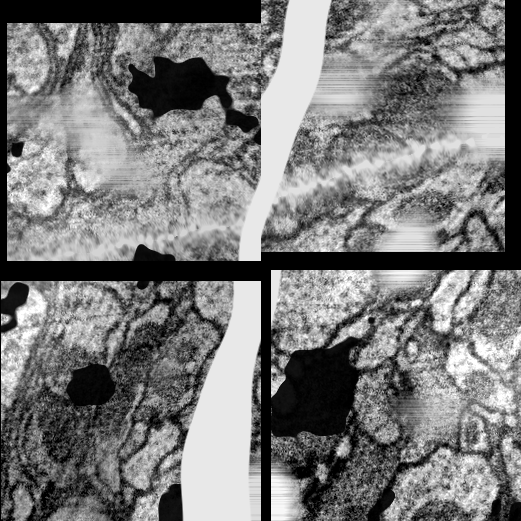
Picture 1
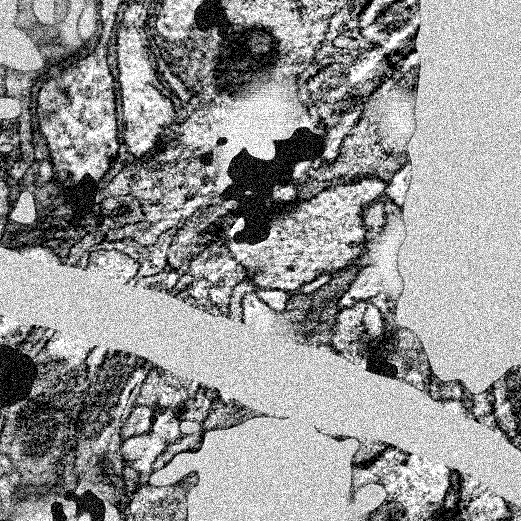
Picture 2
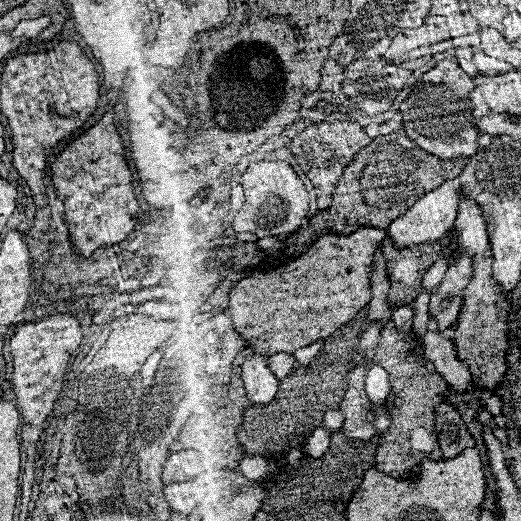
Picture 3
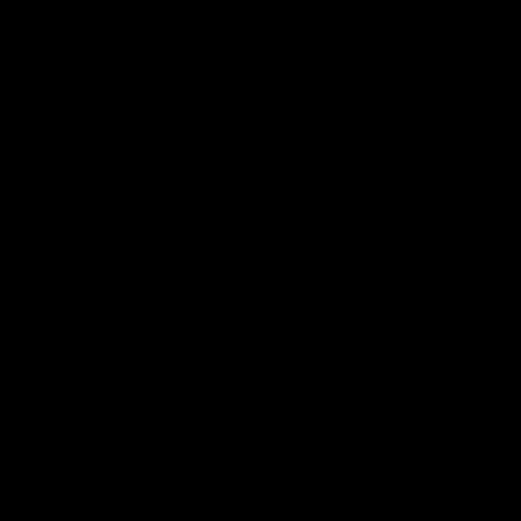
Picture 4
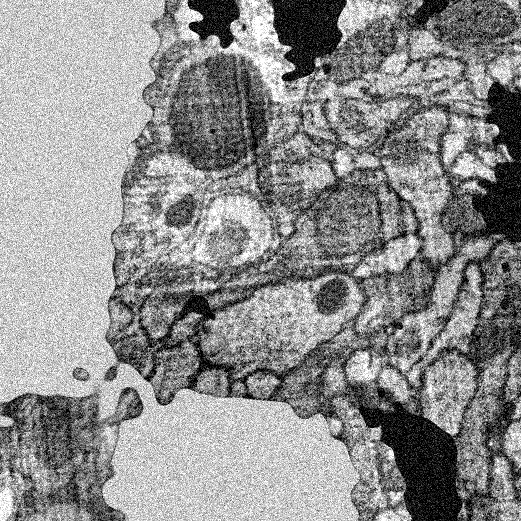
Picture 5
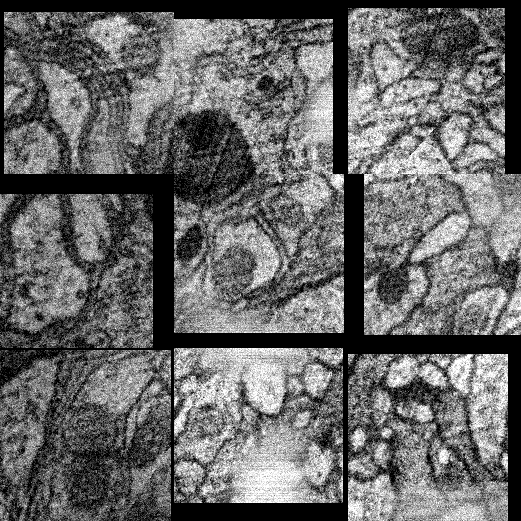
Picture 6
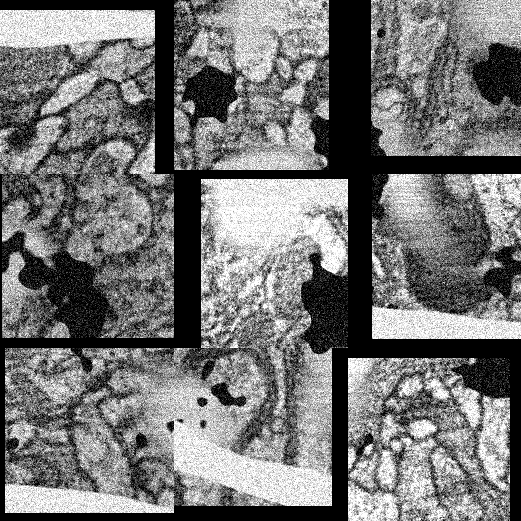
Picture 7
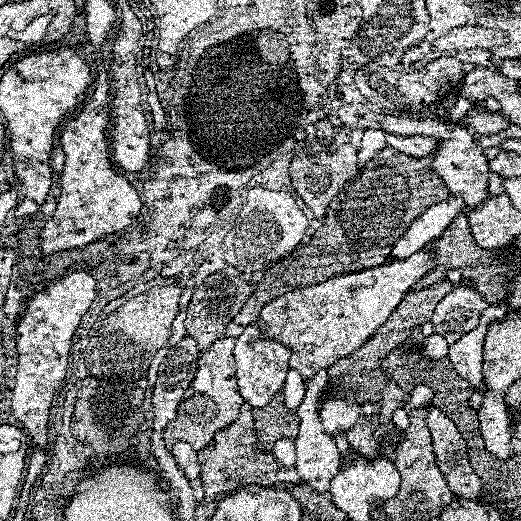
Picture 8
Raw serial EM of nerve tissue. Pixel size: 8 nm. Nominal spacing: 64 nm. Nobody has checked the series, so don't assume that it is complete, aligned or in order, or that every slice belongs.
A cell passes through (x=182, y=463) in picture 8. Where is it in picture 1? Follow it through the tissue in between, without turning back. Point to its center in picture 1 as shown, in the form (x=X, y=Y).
(x=139, y=434)

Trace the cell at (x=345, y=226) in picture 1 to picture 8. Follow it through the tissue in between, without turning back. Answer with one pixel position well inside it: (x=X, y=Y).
(x=323, y=324)

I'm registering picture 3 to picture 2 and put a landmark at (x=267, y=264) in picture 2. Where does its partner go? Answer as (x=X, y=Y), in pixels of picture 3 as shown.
(x=266, y=327)

